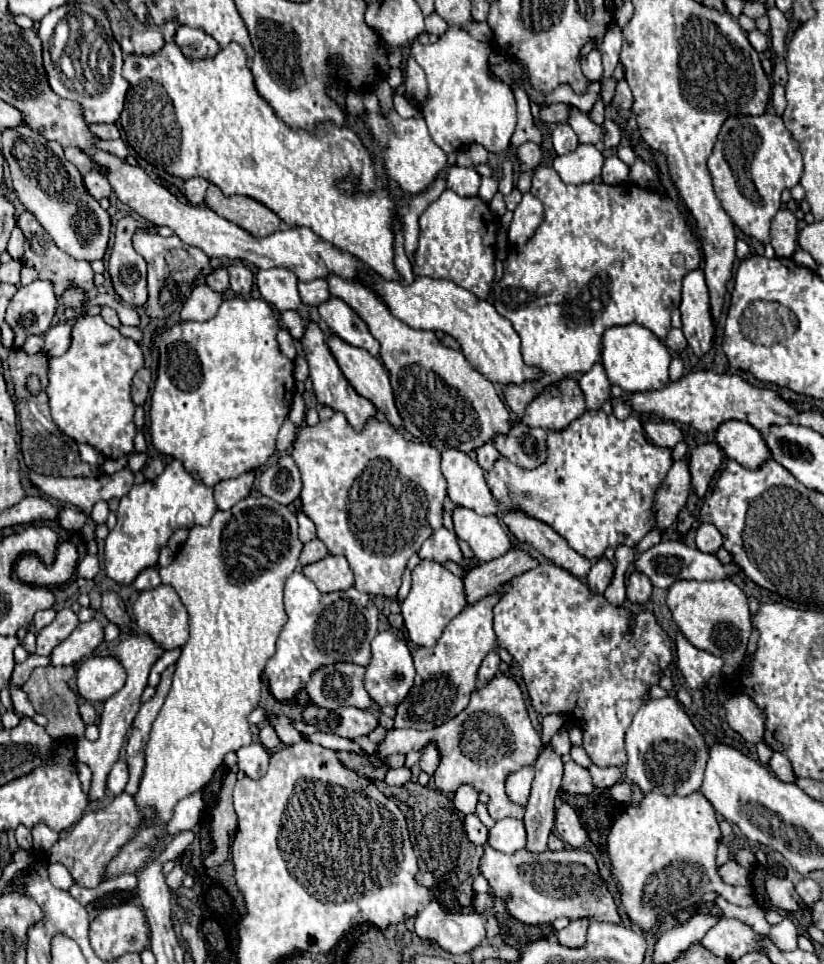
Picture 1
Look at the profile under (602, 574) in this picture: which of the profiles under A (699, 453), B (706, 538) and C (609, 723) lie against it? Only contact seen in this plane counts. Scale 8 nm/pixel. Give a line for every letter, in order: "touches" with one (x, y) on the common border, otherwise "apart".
A: apart
B: apart
C: touches (591, 588)

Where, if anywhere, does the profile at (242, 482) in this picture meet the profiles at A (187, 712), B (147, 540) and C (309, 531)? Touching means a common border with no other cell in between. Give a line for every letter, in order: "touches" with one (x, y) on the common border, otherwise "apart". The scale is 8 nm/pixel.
A: touches (233, 505)
B: touches (213, 499)
C: apart

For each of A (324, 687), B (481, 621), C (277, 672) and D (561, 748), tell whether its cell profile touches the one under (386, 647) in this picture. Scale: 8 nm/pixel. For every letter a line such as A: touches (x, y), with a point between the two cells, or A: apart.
A: touches (365, 687)
B: touches (413, 679)
C: touches (370, 649)
D: apart

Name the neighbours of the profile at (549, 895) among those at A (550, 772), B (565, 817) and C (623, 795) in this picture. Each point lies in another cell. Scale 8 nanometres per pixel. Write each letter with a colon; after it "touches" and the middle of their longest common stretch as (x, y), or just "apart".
A: touches (533, 851)
B: touches (576, 848)
C: apart

